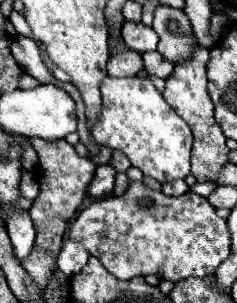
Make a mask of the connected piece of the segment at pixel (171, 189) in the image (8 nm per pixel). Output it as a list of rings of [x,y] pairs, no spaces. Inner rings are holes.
[[[176,179],[176,181],[172,181],[172,183],[164,183],[164,185],[162,185],[162,193],[164,193],[164,195],[184,195],[188,189],[190,189],[190,187],[186,185],[184,179]]]

